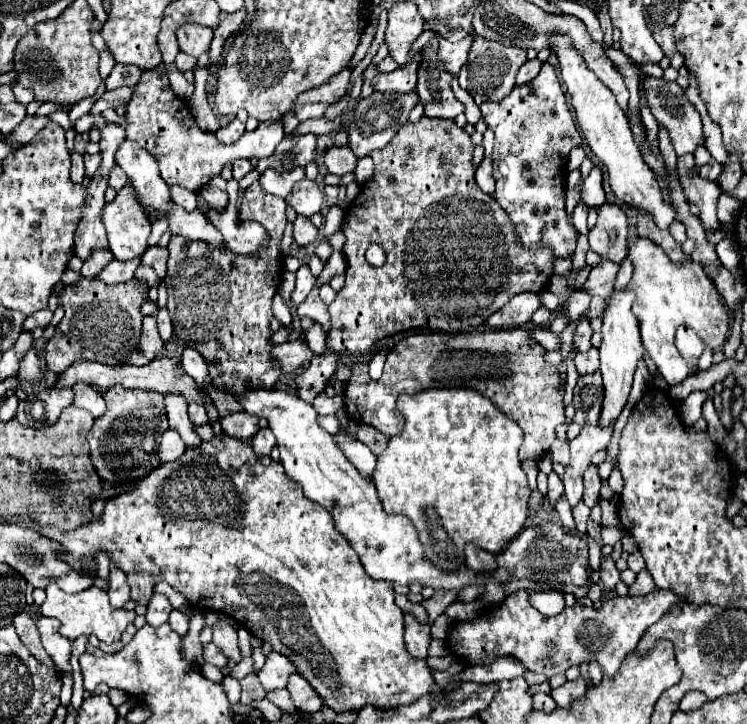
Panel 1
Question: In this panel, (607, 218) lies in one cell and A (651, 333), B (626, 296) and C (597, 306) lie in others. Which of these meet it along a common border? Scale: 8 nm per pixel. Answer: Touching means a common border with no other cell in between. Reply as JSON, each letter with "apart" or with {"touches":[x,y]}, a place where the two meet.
{"A":{"touches":[626,247]},"B":"apart","C":"apart"}

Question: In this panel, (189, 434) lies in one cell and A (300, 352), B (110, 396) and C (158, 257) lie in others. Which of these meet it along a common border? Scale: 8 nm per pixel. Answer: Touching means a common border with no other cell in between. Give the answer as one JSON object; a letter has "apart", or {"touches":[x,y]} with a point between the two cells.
{"A":"apart","B":{"touches":[164,412]},"C":"apart"}

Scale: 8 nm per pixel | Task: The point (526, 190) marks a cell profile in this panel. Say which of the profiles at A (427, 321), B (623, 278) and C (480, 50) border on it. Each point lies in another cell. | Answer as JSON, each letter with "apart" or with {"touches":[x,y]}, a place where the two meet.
{"A":{"touches":[517,234]},"B":"apart","C":{"touches":[497,100]}}

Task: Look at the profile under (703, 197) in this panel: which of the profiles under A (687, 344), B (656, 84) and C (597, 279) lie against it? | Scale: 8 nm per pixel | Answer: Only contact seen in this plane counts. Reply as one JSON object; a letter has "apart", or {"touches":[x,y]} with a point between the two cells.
{"A":"apart","B":{"touches":[685,154]},"C":"apart"}

